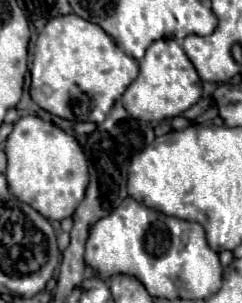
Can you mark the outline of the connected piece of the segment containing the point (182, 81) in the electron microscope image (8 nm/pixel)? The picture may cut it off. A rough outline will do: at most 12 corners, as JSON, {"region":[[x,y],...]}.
{"region":[[160,39],[122,95],[136,121],[180,115],[202,81],[180,43]]}

